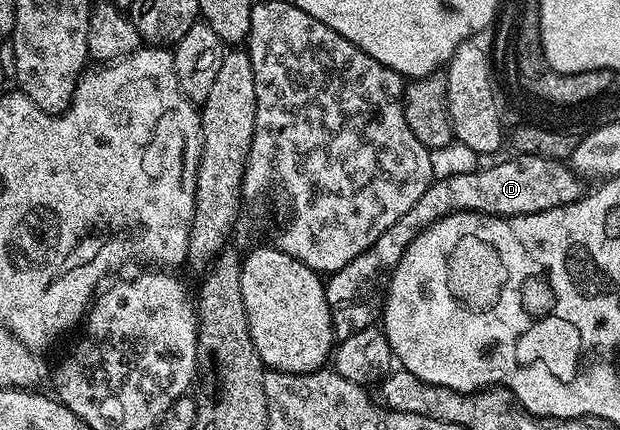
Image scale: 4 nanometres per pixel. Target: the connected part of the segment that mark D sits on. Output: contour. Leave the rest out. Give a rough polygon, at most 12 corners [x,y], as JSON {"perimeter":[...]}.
{"perimeter":[[518,155],[435,178],[325,280],[335,336],[375,326],[410,240],[457,211],[531,215],[584,194],[561,159]]}

